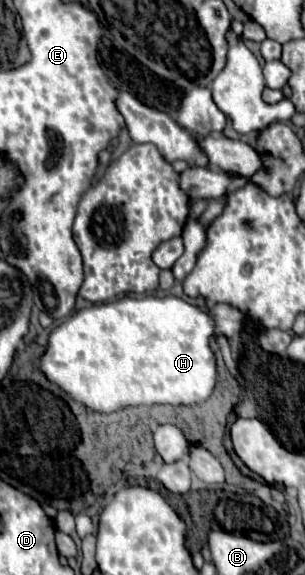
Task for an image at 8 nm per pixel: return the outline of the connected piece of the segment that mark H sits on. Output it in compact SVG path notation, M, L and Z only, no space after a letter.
M149 295L141 299L123 297L69 315L65 323L49 335L41 371L75 401L99 413L113 413L131 405L195 405L209 399L217 381L215 353L209 345L209 339L215 335L215 317L211 311L201 311L185 299L173 295Z

